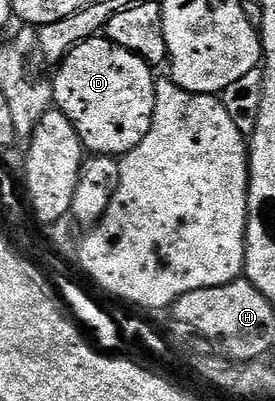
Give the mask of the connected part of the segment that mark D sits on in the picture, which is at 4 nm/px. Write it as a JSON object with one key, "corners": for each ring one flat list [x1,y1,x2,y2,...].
{"corners":[[96,36,85,40,67,53,67,57,58,63,59,70,53,77,53,106,73,124,88,155,110,154,122,156,137,148,151,127,153,108,155,107,155,79,152,67,146,60,133,52,113,44,106,36]]}

